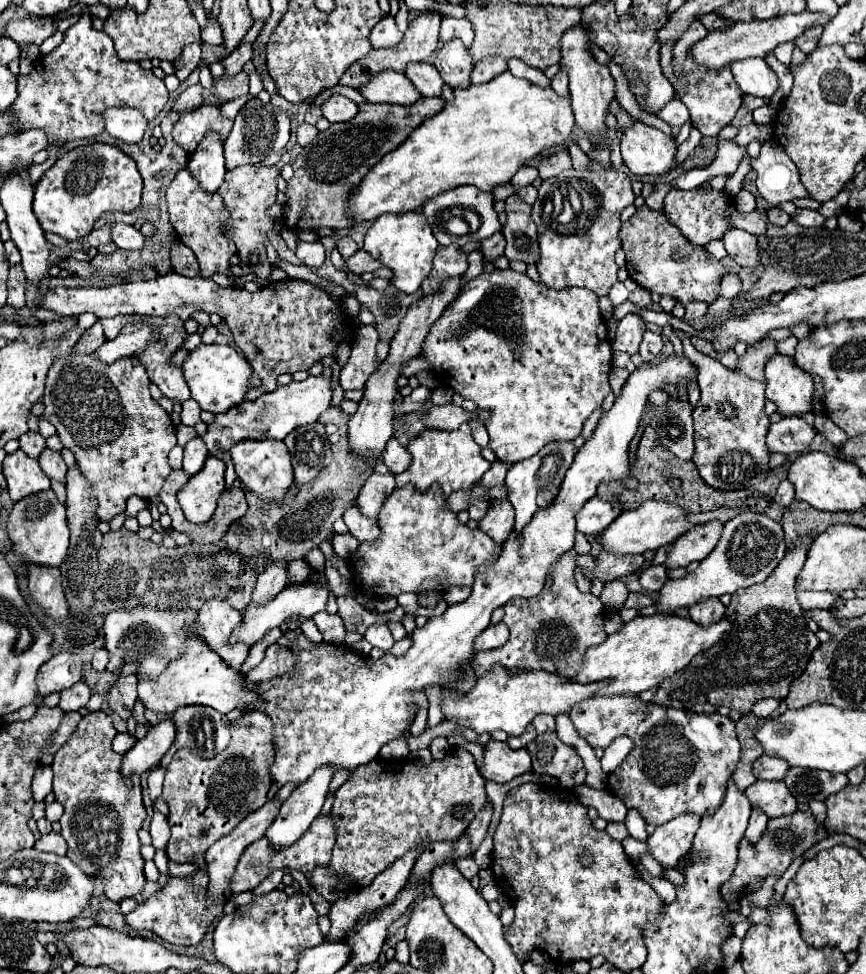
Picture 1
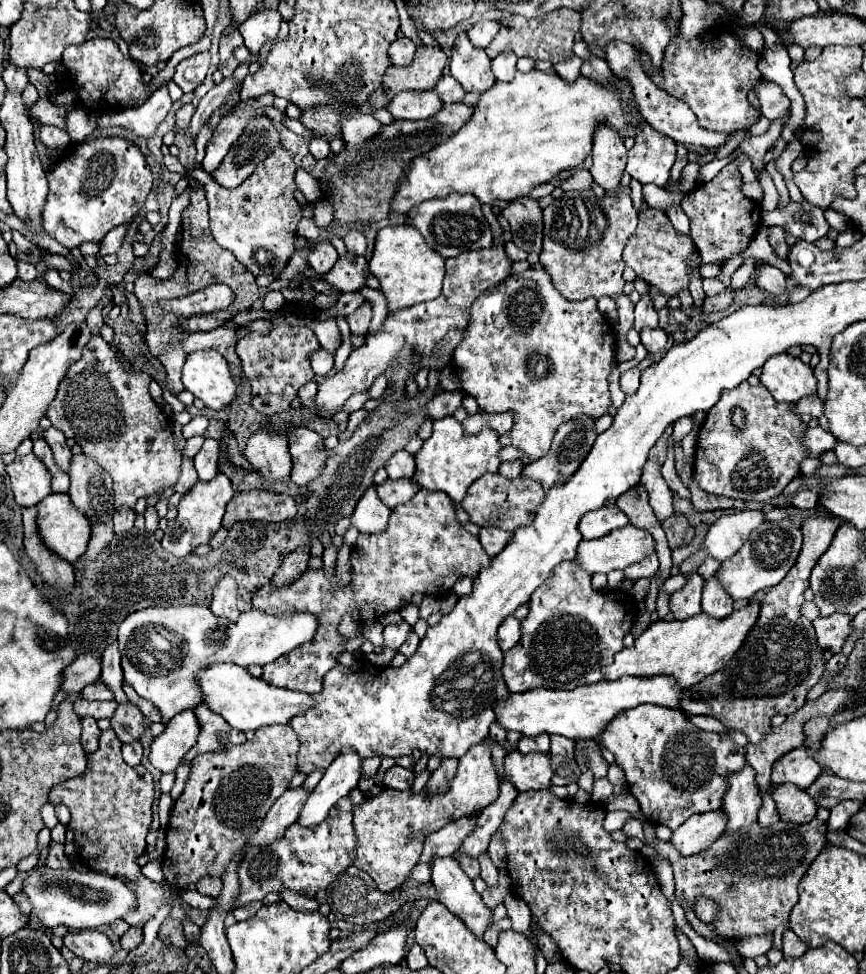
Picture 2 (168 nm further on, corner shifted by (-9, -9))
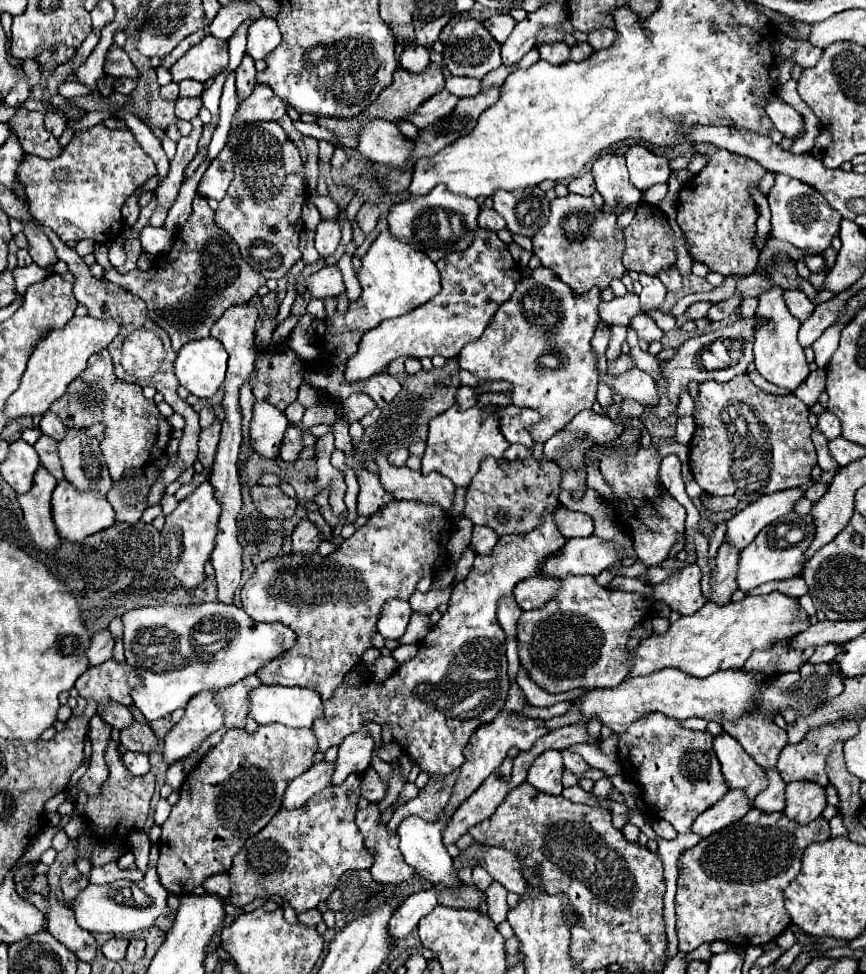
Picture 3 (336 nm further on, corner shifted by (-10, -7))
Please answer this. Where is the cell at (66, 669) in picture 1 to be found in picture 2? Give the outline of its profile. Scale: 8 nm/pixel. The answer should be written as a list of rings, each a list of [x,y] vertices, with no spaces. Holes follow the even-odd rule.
[[[85,655],[77,657],[65,671],[61,679],[61,689],[65,693],[81,693],[85,685],[99,681],[101,675],[101,661],[97,657]]]

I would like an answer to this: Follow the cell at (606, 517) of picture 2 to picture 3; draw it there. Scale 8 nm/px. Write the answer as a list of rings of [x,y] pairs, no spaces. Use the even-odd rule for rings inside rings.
[[[564,507],[556,509],[554,521],[558,525],[558,531],[566,539],[572,539],[572,537],[588,537],[594,531],[594,525],[592,525],[590,515],[578,513],[578,511],[570,511],[570,509],[564,509]]]

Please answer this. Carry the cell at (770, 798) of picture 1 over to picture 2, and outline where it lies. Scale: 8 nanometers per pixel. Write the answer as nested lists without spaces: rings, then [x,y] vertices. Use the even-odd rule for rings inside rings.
[[[775,785],[771,795],[783,821],[809,823],[817,813],[815,801],[795,785]]]

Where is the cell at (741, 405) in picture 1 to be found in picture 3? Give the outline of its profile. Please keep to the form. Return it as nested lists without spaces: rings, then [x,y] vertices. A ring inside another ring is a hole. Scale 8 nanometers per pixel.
[[[738,375],[726,383],[704,381],[698,387],[698,407],[694,409],[696,431],[688,443],[690,467],[696,483],[710,495],[732,495],[742,503],[754,503],[762,495],[782,489],[808,485],[810,471],[816,465],[816,449],[812,445],[808,423],[808,407],[794,395],[772,395],[756,387],[748,375]]]

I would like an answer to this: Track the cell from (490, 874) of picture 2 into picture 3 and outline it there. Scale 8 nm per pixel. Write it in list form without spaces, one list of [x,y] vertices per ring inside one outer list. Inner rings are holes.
[[[492,883],[486,891],[486,903],[488,903],[488,917],[498,925],[506,919],[508,903],[506,903],[506,889],[500,883]]]

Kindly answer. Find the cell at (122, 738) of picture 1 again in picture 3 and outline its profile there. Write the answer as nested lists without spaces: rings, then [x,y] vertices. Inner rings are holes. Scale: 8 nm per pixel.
[[[128,751],[124,757],[124,767],[128,769],[130,775],[144,775],[146,771],[150,771],[150,763],[148,763],[148,755],[144,753],[132,753]]]

